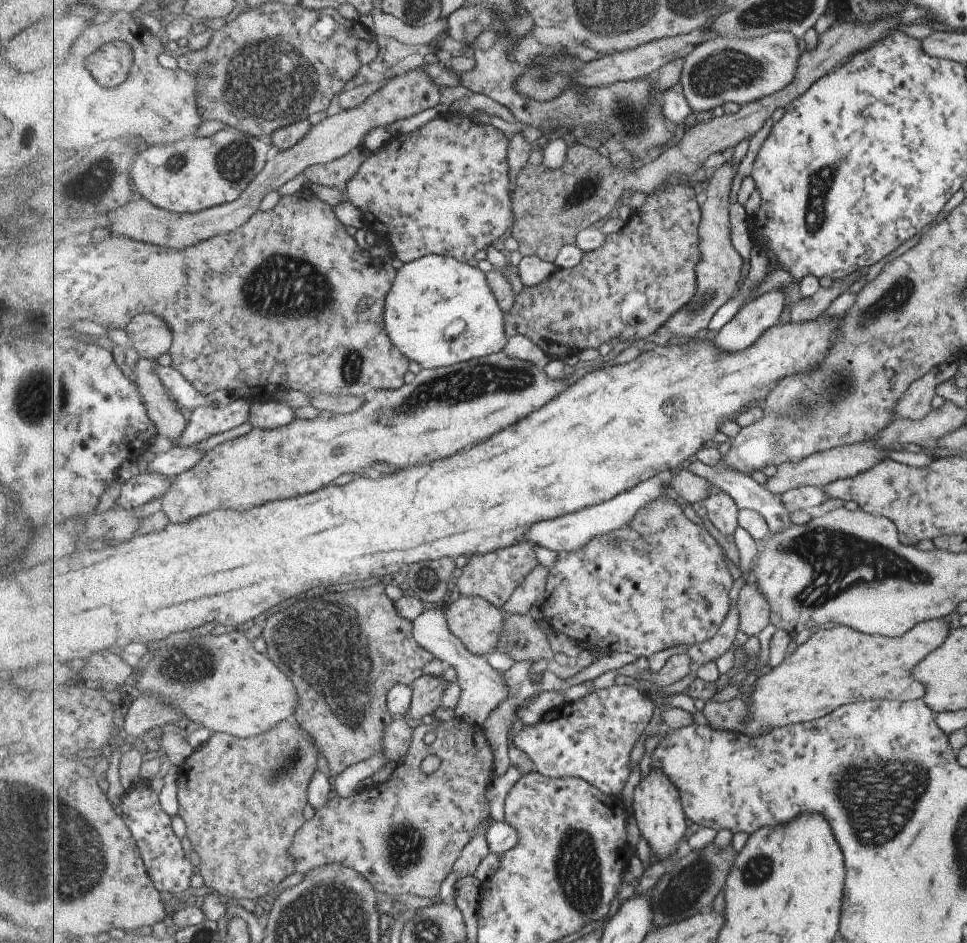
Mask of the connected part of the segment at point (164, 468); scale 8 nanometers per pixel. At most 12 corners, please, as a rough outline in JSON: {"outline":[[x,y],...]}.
{"outline":[[173,446],[156,454],[147,470],[176,479],[206,452]]}

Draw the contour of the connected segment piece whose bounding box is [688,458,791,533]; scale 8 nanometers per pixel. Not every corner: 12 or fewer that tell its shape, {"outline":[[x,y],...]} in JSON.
{"outline":[[692,459],[688,468],[760,512],[773,533],[789,524],[781,495],[744,472]]}

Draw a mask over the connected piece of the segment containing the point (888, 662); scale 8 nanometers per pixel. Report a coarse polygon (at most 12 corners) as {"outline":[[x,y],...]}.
{"outline":[[821,629],[758,678],[749,736],[851,703],[922,700],[951,629]]}

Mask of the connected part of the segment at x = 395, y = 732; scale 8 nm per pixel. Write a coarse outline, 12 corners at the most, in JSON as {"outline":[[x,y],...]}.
{"outline":[[394,717],[385,729],[382,752],[393,764],[410,753],[414,730]]}

